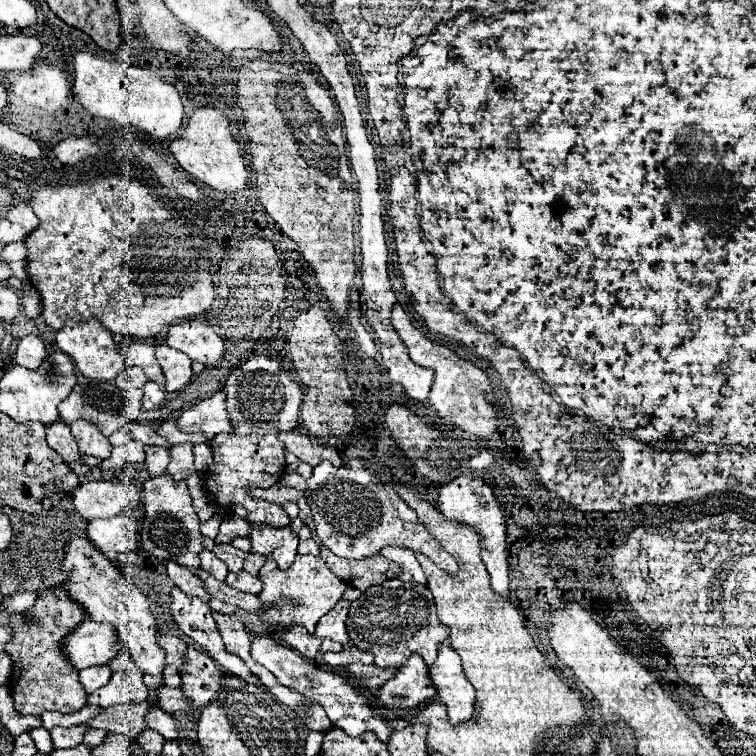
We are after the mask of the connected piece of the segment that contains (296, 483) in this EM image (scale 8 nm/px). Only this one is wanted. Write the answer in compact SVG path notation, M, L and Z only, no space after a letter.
M295 471L285 472L282 475L280 482L288 487L292 487L300 491L306 491L307 489L306 480Z

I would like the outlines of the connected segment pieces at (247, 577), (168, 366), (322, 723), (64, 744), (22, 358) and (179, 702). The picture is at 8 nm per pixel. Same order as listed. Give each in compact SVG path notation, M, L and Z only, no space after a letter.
M242 571L242 573L228 573L226 577L226 583L234 589L260 589L262 583L258 577Z
M158 345L156 347L156 359L166 375L166 391L176 391L188 385L192 377L192 361L190 357L184 357L184 353L168 347Z
M308 701L308 705L312 705L312 725L310 725L310 729L314 729L314 731L326 731L326 729L330 729L332 723L326 717L326 713L322 711L322 707L316 705L316 703L312 703L312 701Z
M76 725L76 727L70 727L70 729L64 729L64 727L50 729L54 749L72 749L72 747L80 745L84 731L86 731L86 725Z
M26 335L18 341L12 361L22 367L36 369L36 365L40 365L40 361L44 361L44 355L46 355L44 343L36 335Z
M166 685L156 689L154 705L158 705L166 713L176 713L176 711L188 709L188 701L184 701L184 693L180 693L180 687L178 689L168 689Z

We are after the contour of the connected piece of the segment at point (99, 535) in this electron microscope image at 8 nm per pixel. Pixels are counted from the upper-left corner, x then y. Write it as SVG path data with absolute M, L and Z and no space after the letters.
M120 513L108 519L92 519L88 521L86 533L88 539L106 555L138 549L136 521L128 513Z

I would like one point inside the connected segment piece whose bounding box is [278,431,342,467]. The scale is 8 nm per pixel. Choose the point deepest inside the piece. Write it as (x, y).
(309, 450)

